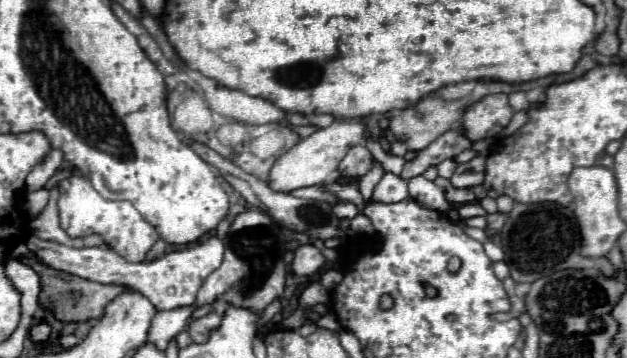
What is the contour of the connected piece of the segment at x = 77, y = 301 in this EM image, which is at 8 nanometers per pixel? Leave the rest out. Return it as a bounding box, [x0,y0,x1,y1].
[18,257,124,323]

